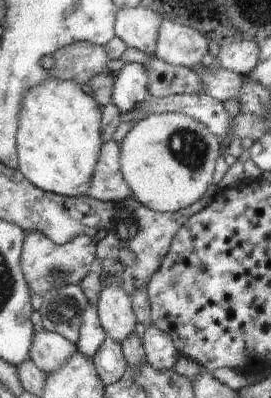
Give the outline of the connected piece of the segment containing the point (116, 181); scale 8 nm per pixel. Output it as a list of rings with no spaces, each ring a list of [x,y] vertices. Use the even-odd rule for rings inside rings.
[[[111,140],[102,145],[88,196],[107,203],[122,202],[133,196],[121,173],[120,155],[121,144],[118,141]]]

